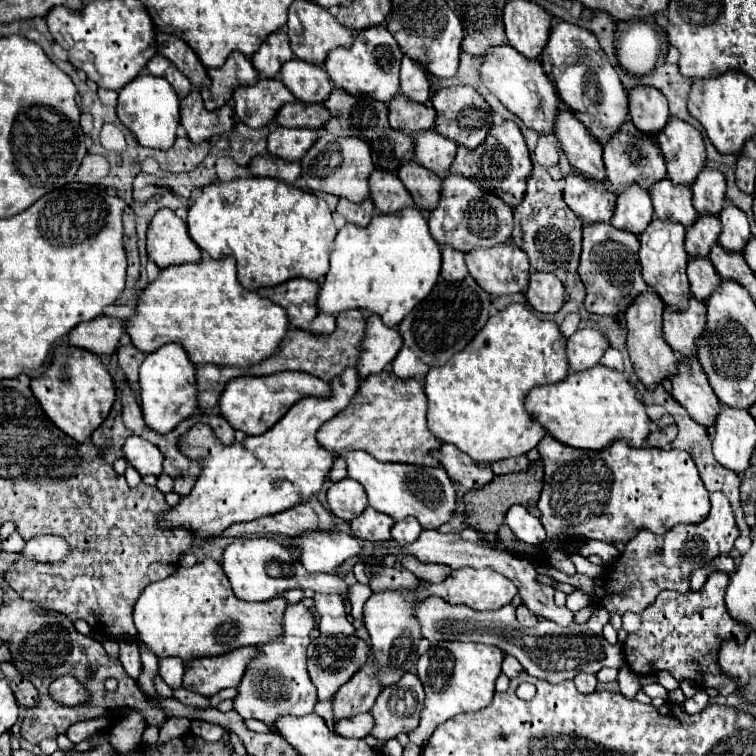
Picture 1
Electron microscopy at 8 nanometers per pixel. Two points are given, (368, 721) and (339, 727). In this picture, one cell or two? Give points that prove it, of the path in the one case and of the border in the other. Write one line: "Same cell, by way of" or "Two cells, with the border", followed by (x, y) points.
Same cell, by way of (344, 727)

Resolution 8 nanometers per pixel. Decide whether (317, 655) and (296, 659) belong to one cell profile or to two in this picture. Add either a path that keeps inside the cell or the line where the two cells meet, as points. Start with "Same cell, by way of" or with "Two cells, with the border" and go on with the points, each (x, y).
Two cells, with the border (311, 640), (311, 644), (308, 646), (307, 649), (307, 669), (308, 674), (312, 679), (313, 685), (317, 688), (317, 697), (319, 701)

